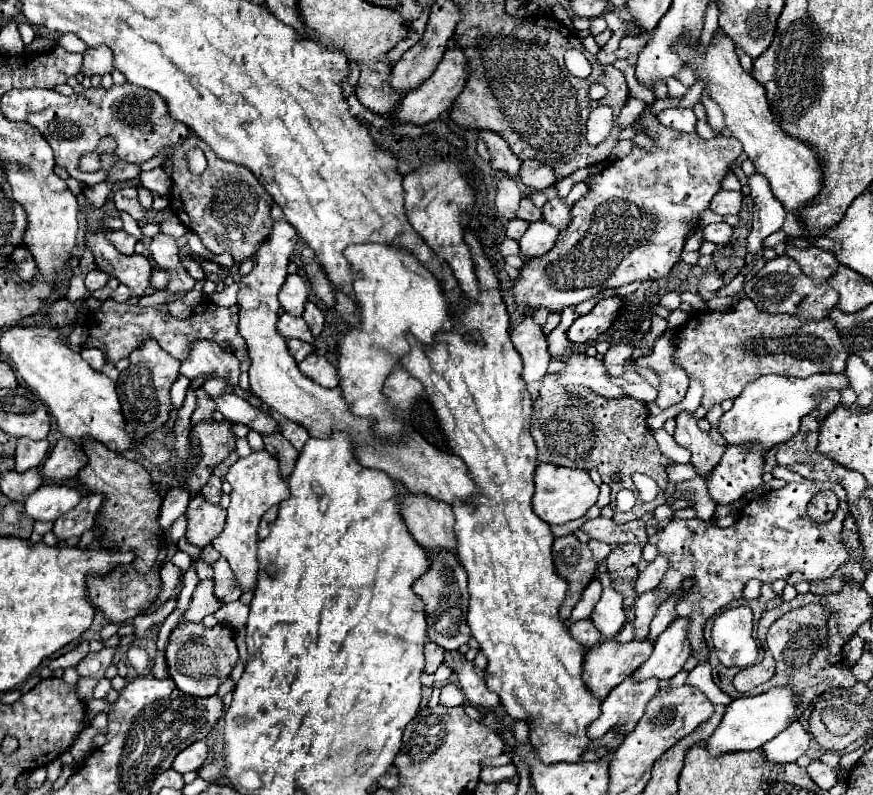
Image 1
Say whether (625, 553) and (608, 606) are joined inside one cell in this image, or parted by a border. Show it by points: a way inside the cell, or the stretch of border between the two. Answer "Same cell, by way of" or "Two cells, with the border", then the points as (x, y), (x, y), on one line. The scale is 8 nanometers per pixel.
Two cells, with the border (607, 573), (609, 574), (610, 580), (612, 581), (612, 586), (624, 597), (623, 605), (625, 606), (625, 609)

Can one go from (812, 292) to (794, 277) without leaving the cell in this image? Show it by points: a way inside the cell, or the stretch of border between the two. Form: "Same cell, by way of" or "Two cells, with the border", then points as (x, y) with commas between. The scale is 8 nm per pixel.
Same cell, by way of (803, 286)

